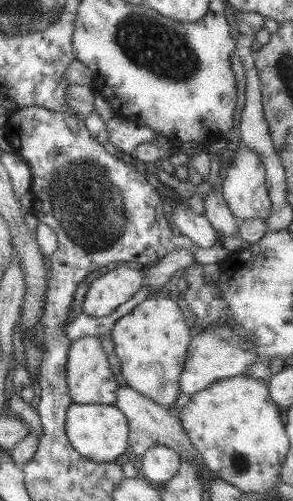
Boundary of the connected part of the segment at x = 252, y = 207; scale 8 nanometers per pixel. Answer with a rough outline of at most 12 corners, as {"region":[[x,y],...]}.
{"region":[[240,147],[222,192],[243,220],[271,216],[261,156]]}

